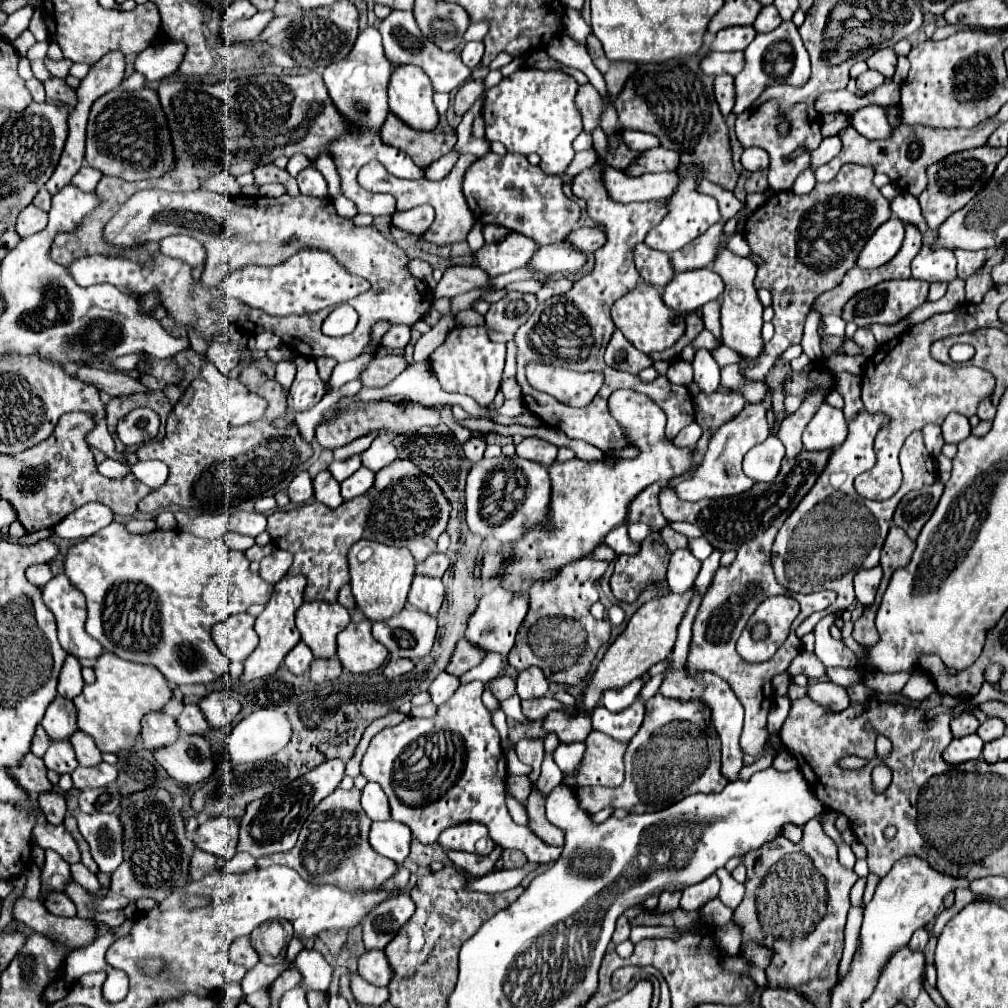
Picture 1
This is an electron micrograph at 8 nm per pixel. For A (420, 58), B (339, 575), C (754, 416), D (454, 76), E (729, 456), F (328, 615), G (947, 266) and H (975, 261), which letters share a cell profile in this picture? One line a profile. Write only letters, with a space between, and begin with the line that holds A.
A D
B
C E
F
G
H

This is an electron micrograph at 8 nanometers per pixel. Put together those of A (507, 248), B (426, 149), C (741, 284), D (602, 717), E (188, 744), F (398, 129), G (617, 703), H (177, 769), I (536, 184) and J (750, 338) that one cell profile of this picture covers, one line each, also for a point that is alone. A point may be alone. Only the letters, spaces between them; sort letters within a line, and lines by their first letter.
A
B F
C J
D
E H
G
I

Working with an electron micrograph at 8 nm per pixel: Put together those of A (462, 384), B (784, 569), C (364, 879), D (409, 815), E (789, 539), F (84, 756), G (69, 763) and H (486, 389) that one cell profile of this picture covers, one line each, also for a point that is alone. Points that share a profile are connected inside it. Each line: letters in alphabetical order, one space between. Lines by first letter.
A H
B E
C
D
F
G

